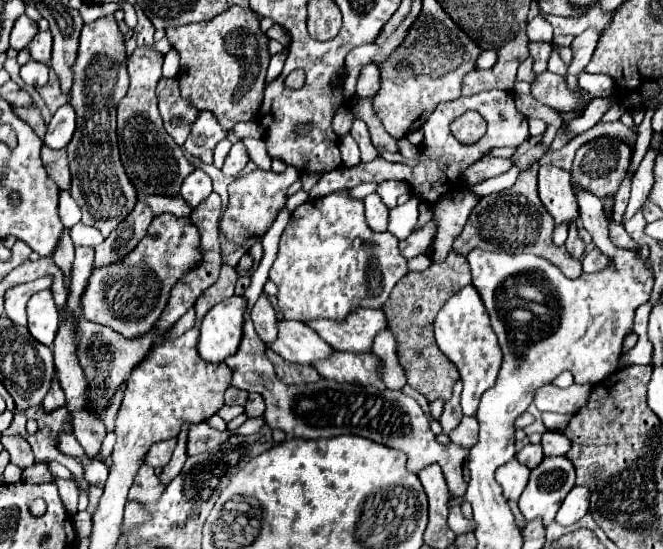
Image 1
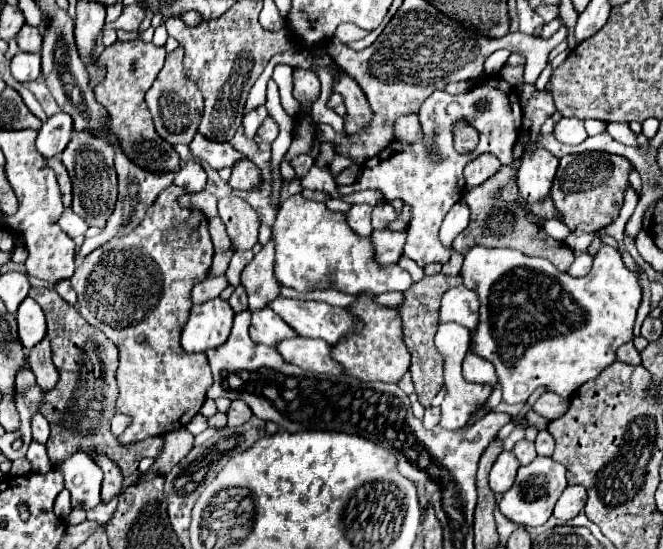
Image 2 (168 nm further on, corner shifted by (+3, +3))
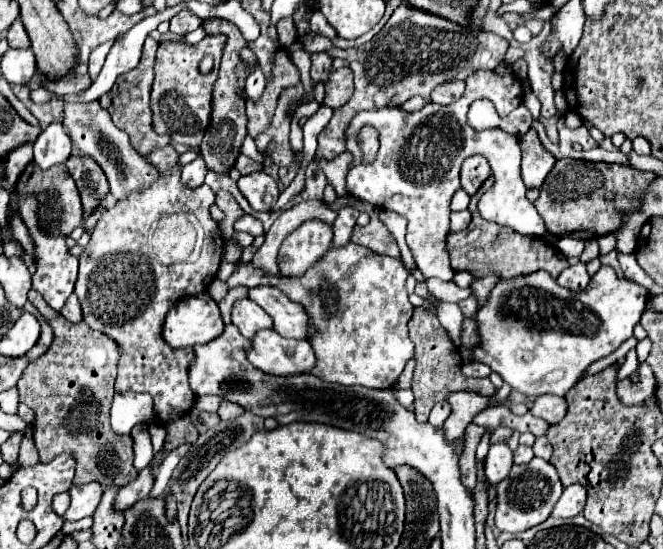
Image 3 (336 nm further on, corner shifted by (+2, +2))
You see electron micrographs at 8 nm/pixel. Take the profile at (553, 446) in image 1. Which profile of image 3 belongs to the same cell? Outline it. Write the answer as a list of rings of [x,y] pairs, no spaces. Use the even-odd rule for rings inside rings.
[[[537,437],[535,445],[533,445],[533,451],[535,451],[535,457],[541,457],[541,459],[549,461],[551,459],[551,453],[553,453],[553,447],[547,441],[547,437]]]

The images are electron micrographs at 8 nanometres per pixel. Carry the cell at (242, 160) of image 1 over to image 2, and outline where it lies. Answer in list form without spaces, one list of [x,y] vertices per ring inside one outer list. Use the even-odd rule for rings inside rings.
[[[242,158],[240,162],[236,162],[236,166],[232,166],[232,174],[228,180],[232,188],[250,190],[258,182],[260,182],[260,170],[248,158]]]

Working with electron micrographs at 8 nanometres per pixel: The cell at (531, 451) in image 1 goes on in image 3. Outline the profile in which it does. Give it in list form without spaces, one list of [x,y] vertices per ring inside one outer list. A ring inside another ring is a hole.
[[[519,445],[515,451],[513,451],[513,461],[515,463],[529,463],[533,459],[533,449],[527,447],[527,445]]]

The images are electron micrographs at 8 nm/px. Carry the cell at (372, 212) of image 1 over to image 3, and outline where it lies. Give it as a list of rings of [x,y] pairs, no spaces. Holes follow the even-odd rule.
[[[345,205],[337,211],[337,219],[331,225],[333,227],[333,247],[343,247],[349,243],[357,217],[359,217],[359,211],[349,205]]]

